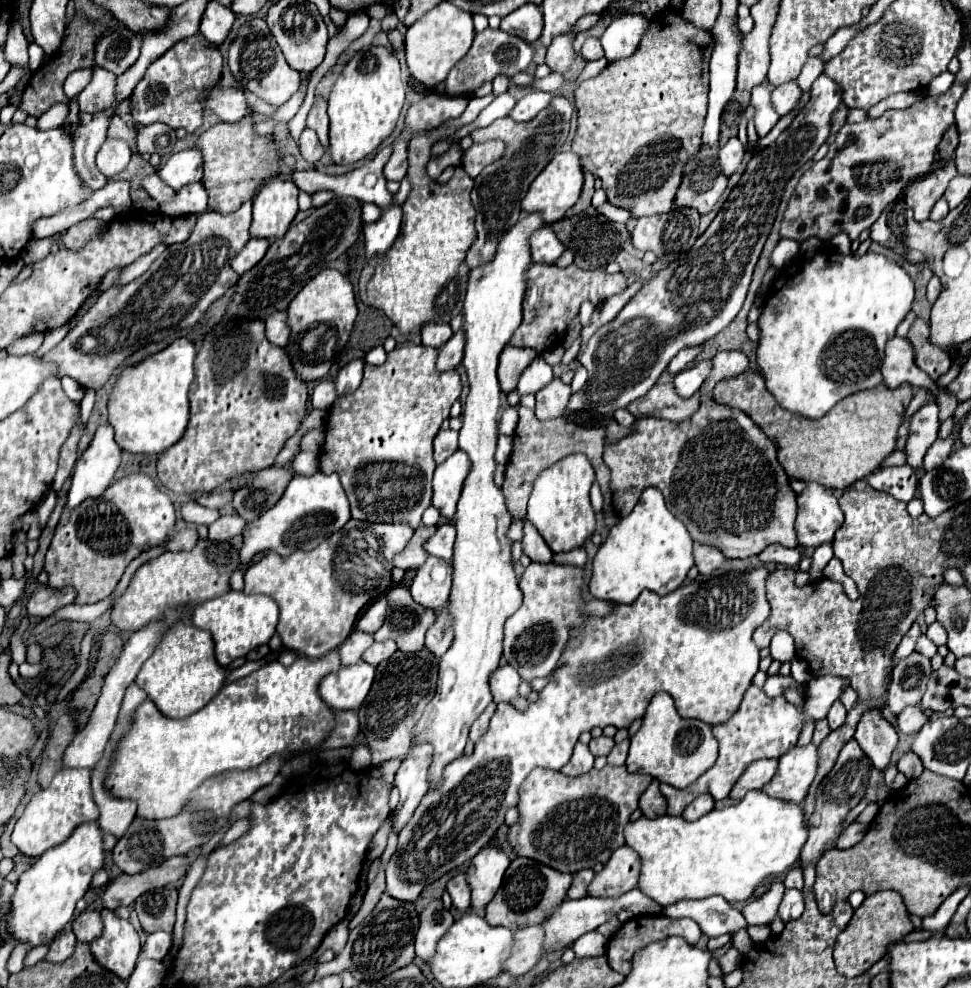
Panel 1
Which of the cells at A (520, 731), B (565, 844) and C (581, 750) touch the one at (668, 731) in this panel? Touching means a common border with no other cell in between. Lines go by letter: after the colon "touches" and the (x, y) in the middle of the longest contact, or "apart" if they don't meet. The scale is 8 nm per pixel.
A: touches (676, 709)
B: touches (637, 772)
C: apart

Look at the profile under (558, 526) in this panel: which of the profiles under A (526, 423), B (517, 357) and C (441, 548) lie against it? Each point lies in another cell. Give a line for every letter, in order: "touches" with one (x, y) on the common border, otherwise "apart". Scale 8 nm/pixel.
A: touches (554, 463)
B: apart
C: apart

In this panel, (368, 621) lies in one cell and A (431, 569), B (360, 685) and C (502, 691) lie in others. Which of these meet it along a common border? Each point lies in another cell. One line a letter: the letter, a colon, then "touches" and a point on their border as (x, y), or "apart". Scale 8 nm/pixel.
A: apart
B: apart
C: apart

